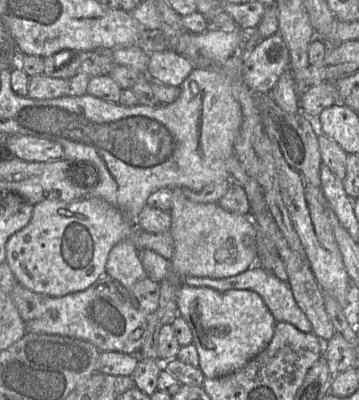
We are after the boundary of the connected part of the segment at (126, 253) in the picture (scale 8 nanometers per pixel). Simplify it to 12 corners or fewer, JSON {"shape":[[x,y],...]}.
{"shape":[[132,240],[108,254],[105,275],[131,288],[146,277]]}

